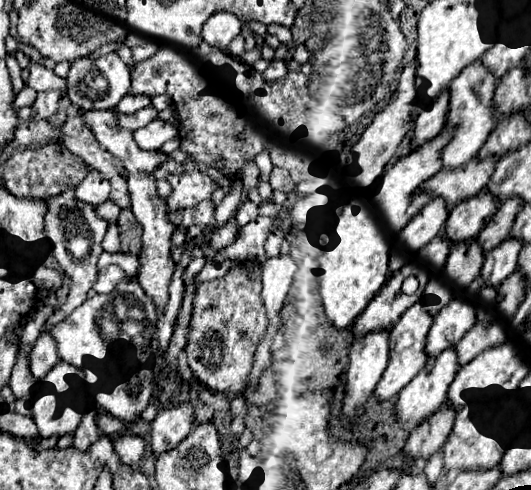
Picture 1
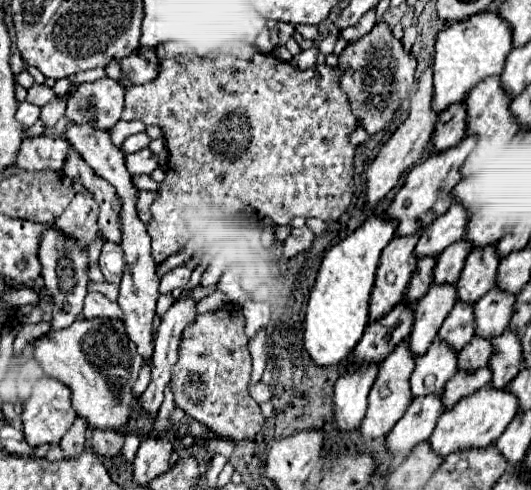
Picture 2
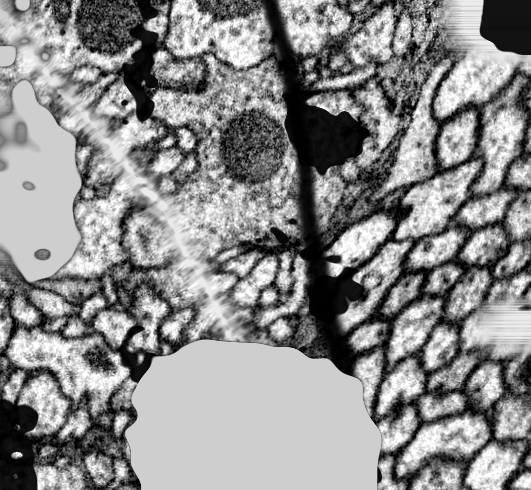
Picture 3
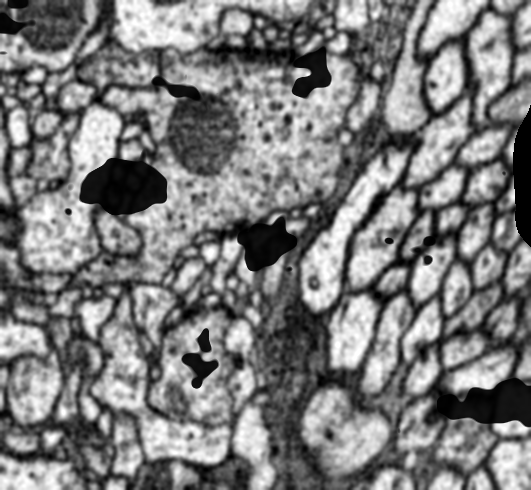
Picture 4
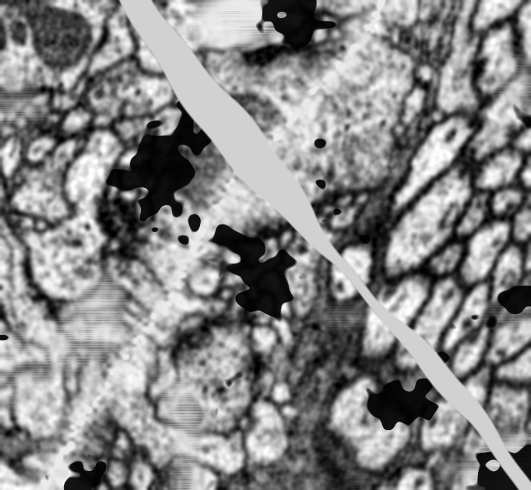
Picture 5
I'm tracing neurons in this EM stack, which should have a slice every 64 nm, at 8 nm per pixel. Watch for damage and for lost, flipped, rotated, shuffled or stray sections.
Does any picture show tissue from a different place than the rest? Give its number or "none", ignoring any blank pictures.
none

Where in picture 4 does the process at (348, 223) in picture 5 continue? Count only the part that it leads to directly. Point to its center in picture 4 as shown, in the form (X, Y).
(295, 227)

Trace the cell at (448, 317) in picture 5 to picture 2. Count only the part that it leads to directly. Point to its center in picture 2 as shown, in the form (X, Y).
(385, 411)

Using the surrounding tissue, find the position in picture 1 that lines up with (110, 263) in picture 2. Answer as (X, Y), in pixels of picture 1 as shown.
(126, 233)

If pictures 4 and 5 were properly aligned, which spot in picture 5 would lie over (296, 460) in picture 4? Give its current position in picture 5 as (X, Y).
(307, 471)

